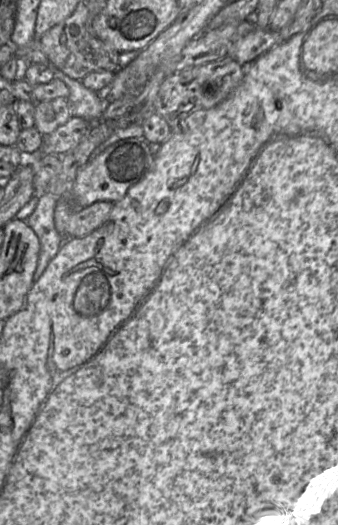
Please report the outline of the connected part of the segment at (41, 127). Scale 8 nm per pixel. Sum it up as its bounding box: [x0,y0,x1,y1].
[34,98,71,135]

